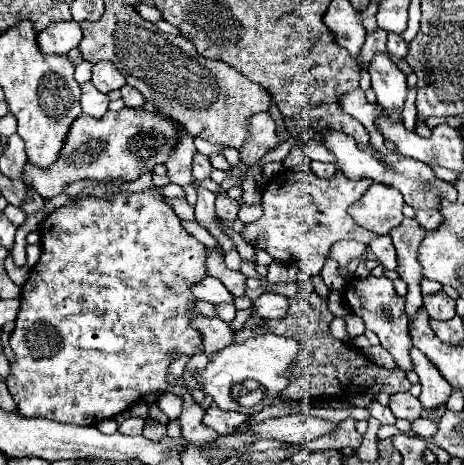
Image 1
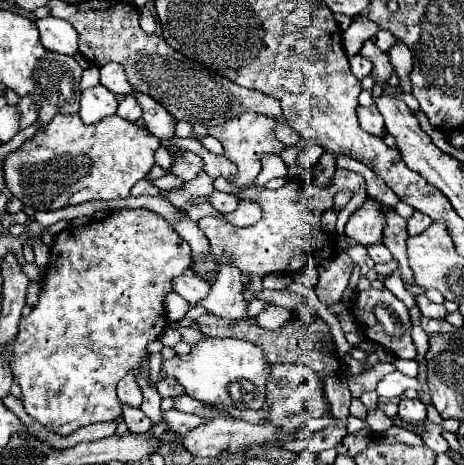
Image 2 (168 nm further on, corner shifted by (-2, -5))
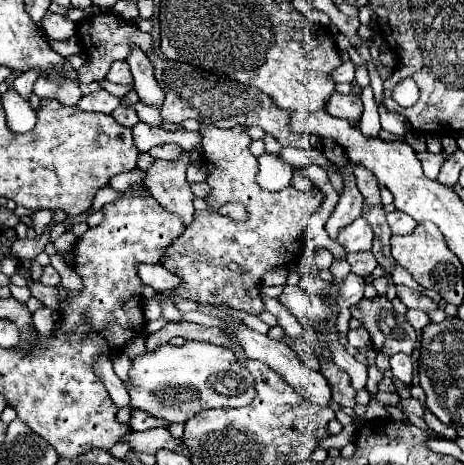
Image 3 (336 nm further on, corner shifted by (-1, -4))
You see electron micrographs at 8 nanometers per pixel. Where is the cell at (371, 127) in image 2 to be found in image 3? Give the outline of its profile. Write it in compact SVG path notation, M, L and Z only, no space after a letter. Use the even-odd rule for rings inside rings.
M335 92L335 96L331 96L331 100L327 102L327 112L331 112L331 116L345 118L345 120L361 120L363 104L359 96L353 96L353 94L343 96Z

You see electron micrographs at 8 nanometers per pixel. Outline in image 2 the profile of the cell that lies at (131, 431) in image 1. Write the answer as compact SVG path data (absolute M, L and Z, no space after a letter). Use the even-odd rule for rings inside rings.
M122 405L122 417L130 431L148 431L152 429L152 421L142 413L142 409L132 409L130 405Z

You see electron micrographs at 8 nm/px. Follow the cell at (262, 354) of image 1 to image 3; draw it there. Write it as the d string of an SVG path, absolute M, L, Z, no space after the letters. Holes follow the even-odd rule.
M189 340L183 346L163 344L151 354L137 356L131 366L131 380L133 386L127 388L131 406L163 416L169 422L185 422L207 408L241 408L257 394L255 378L229 348L197 340Z

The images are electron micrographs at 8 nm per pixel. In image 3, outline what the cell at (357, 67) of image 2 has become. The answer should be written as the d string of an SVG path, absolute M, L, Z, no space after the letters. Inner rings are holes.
M347 60L343 62L331 76L335 76L335 82L353 82L355 80L355 62Z

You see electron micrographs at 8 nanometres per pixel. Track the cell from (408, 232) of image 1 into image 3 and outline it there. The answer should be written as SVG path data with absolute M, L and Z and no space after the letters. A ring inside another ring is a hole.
M359 166L353 168L353 174L355 174L357 188L359 188L359 192L361 192L363 198L365 198L363 208L371 208L371 206L381 204L379 182L375 180L375 176L371 176L371 172L365 172L365 168L359 168Z

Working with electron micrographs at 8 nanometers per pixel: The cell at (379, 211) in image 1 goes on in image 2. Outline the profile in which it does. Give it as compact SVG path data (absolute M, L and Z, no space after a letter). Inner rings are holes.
M368 199L360 209L356 209L350 215L346 223L346 235L354 239L354 243L368 247L382 241L384 225L386 225L386 217L380 209L380 203Z

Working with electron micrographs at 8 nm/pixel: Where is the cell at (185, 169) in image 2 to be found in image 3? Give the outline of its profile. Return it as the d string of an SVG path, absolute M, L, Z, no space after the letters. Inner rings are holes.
M163 144L163 146L151 148L149 154L157 160L179 160L183 156L183 148L179 144Z

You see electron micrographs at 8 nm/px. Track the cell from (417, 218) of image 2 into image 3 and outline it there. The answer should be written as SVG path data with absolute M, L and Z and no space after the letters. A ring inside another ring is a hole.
M399 210L387 214L387 222L389 222L393 234L409 234L409 232L413 232L415 226L417 226L417 222L415 222L409 214L399 212Z

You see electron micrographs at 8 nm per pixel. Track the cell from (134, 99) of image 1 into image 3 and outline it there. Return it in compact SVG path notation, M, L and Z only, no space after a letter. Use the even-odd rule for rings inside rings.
M117 106L117 108L115 108L115 112L113 112L111 116L113 116L119 124L129 126L129 128L133 128L133 126L139 122L137 112L135 112L133 108L127 108L127 106Z

